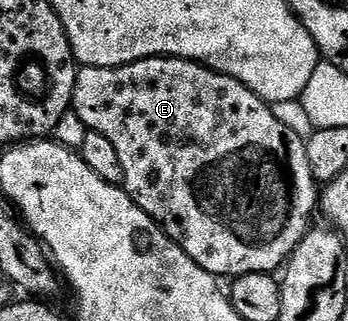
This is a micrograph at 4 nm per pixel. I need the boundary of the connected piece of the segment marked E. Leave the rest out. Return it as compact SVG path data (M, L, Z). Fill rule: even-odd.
M149 56L146 60L133 60L130 64L121 64L118 68L79 67L72 110L79 116L87 130L96 134L104 134L108 142L112 142L116 155L120 158L120 166L124 166L124 178L121 187L151 216L161 228L204 270L208 270L219 278L233 278L257 272L277 273L296 250L296 246L304 238L304 234L312 227L310 215L316 212L320 204L320 188L312 174L312 166L308 166L306 141L300 134L288 130L282 125L276 114L272 114L270 105L262 100L248 86L236 82L236 78L225 76L223 72L214 72L197 60L181 60L175 56Z

